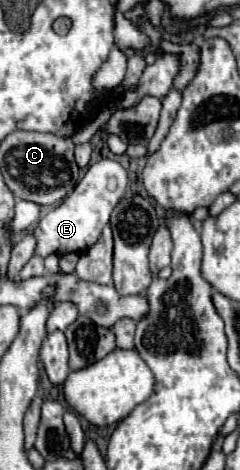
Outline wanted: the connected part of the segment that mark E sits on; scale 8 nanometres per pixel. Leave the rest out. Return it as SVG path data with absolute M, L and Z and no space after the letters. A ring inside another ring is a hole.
M105 158L105 160L91 164L87 174L83 176L83 180L75 186L75 190L61 204L57 204L49 212L45 212L41 216L41 220L37 222L37 226L33 230L33 236L37 240L35 254L39 254L41 258L45 258L49 254L65 256L69 252L81 254L87 248L91 248L99 240L103 226L109 224L109 216L111 216L113 208L125 196L127 184L129 184L129 176L117 160Z

